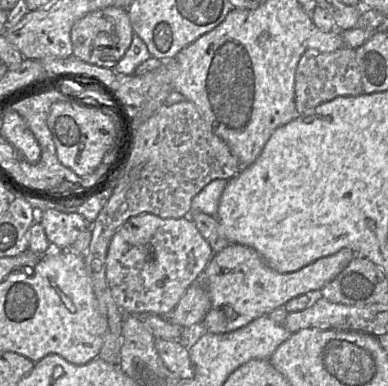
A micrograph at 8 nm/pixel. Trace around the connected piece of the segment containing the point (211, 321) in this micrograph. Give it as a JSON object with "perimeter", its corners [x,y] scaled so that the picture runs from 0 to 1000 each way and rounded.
{"perimeter":[[[595,632],[552,655],[523,702],[523,736],[541,764],[544,798],[510,847],[510,863],[523,855],[549,865],[598,860],[670,819],[691,816],[760,769],[778,762],[812,764],[918,666],[923,661],[907,645],[884,642],[768,702],[719,707],[701,697],[652,642],[624,632]]]}

